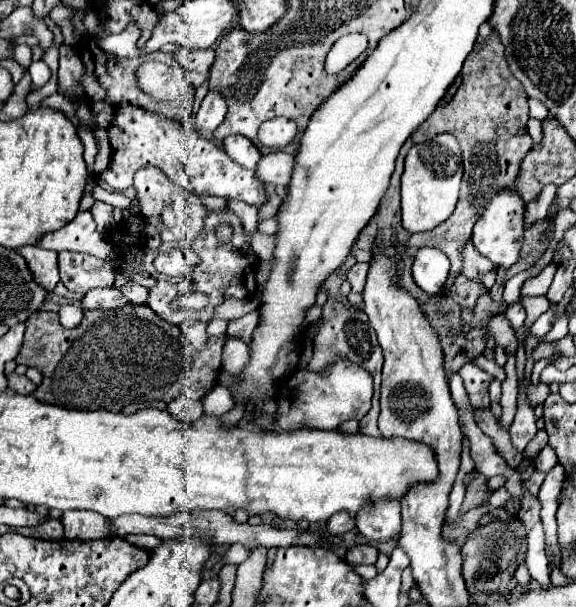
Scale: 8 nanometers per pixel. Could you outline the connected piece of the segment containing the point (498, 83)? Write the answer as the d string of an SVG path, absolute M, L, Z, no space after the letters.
M493 30L489 38L479 44L475 42L475 48L467 56L463 70L459 72L457 80L449 88L449 92L443 96L441 104L417 128L417 132L411 136L415 144L425 142L429 134L453 134L457 142L461 144L461 156L463 156L463 182L461 182L461 194L455 212L445 220L445 224L439 224L433 228L433 232L417 232L411 234L405 248L419 248L419 246L433 246L447 254L451 260L451 276L447 280L447 290L451 288L455 274L461 272L461 248L471 238L471 228L475 220L481 216L481 210L485 210L485 204L489 202L489 194L513 186L519 164L523 156L531 150L531 136L527 134L527 96L521 84L517 84L515 76L511 74L503 44L499 34Z

